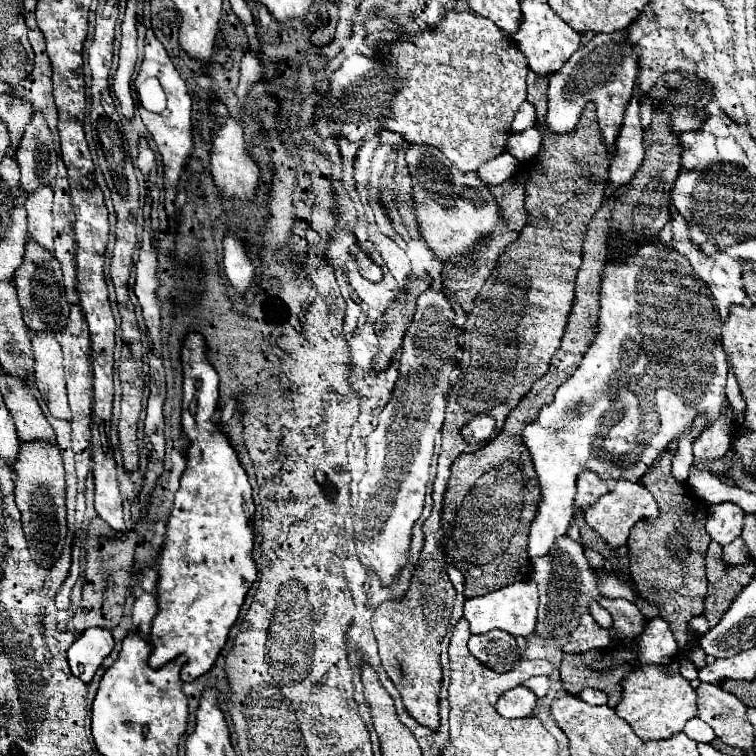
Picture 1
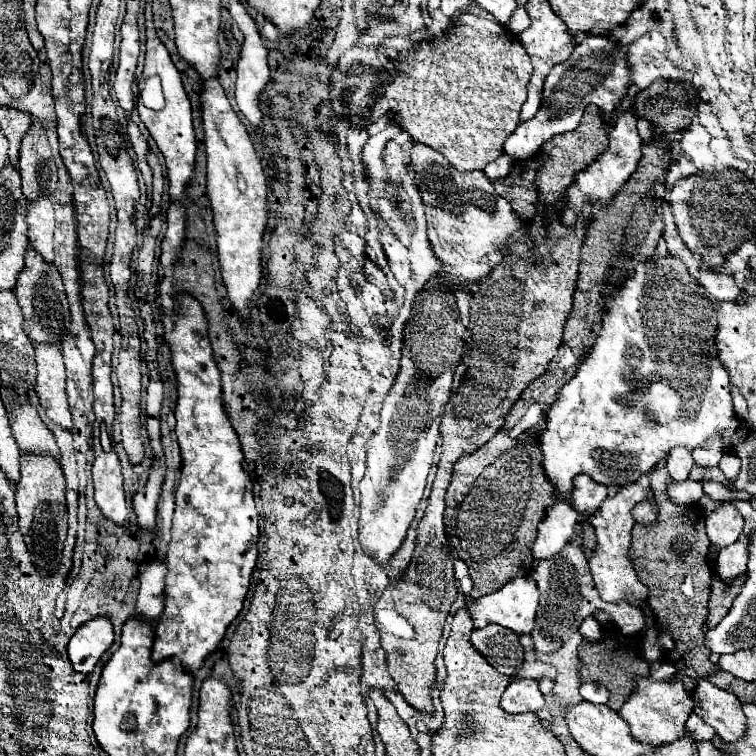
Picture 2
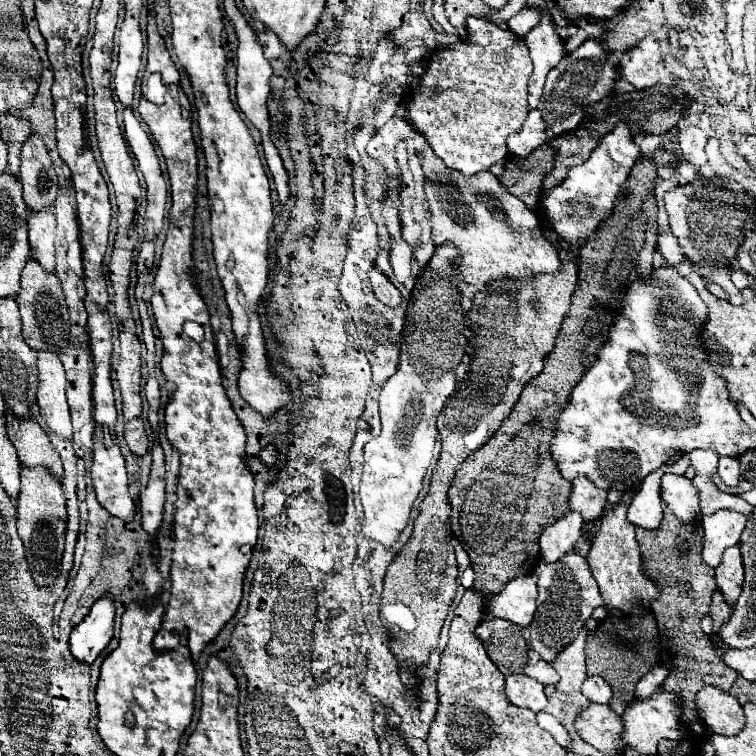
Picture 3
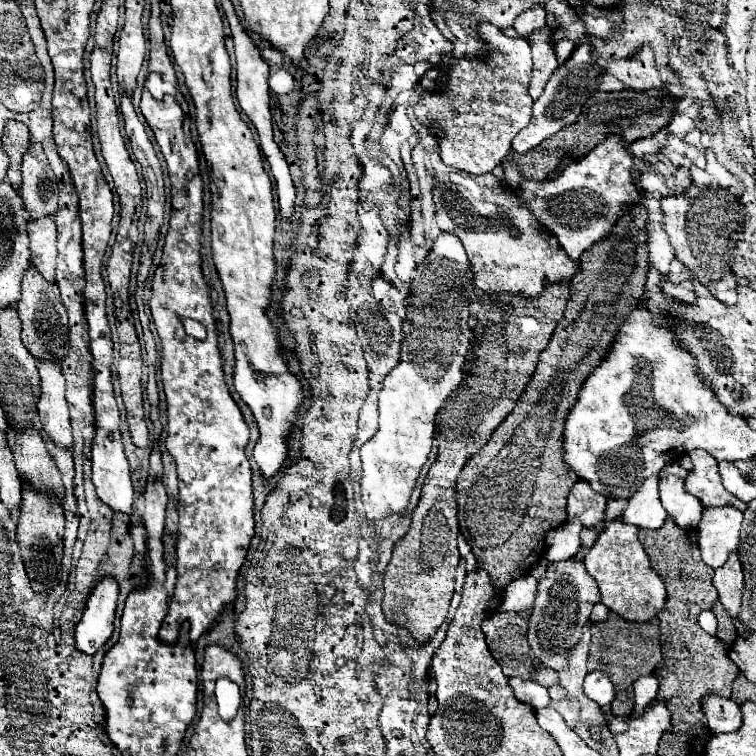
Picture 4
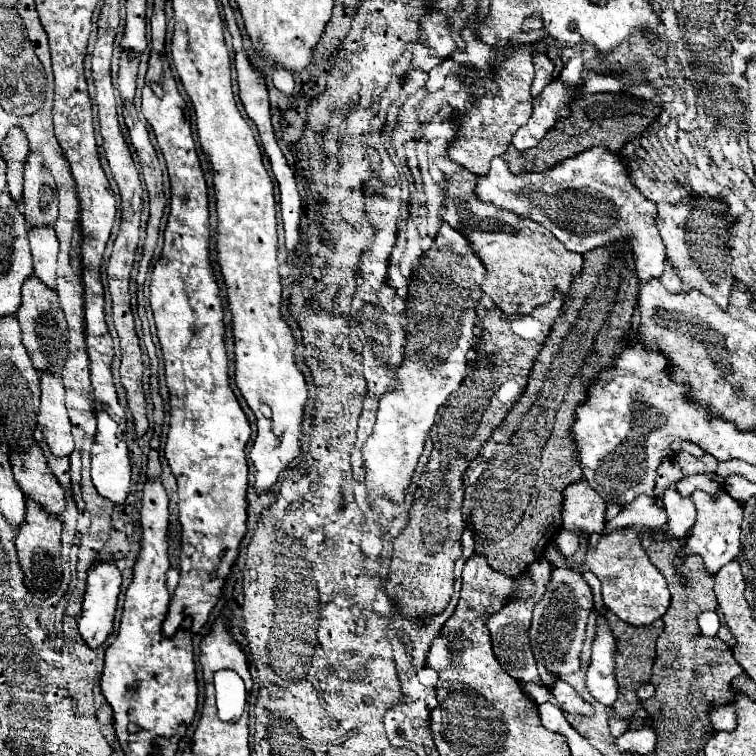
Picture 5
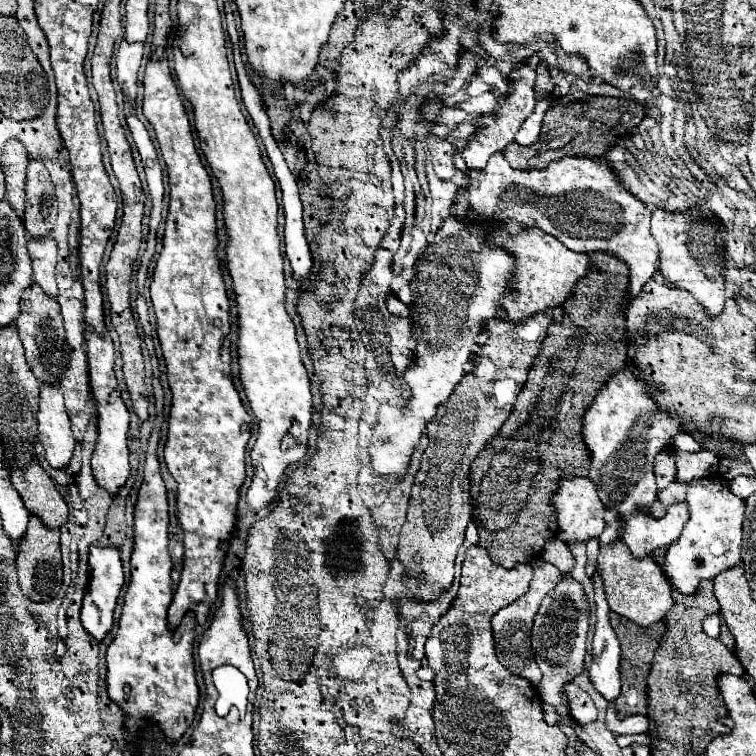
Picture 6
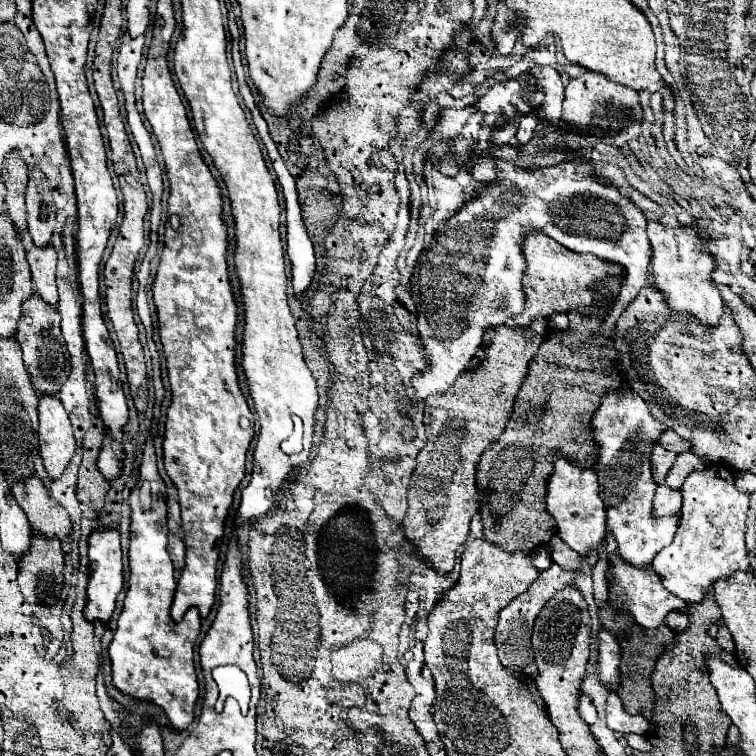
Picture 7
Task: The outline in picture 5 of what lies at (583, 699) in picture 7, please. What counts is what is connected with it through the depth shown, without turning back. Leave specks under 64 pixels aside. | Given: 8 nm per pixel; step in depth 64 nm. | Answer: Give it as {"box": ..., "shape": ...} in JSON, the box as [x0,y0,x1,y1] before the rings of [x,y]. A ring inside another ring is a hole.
{"box":[552,680,594,716],"shape":[[[558,680],[554,686],[552,686],[552,698],[554,698],[554,704],[564,708],[566,712],[572,712],[572,714],[582,714],[582,716],[588,716],[590,712],[594,710],[588,702],[582,700],[574,688],[568,688],[566,682]]]}

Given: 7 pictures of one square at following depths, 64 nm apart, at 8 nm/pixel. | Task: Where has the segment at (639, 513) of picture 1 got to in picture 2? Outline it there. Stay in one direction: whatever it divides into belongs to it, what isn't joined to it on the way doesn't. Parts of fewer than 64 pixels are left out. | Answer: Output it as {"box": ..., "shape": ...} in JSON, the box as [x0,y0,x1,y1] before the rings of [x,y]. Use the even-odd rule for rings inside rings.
{"box":[588,482,656,606],"shape":[[[638,482],[636,484],[626,484],[626,486],[618,486],[618,492],[614,496],[608,496],[602,506],[588,516],[588,522],[590,526],[594,528],[596,532],[596,538],[598,538],[598,548],[594,550],[592,558],[590,558],[590,568],[592,568],[592,574],[594,574],[594,582],[596,582],[596,588],[600,592],[600,596],[608,602],[620,602],[620,600],[626,600],[630,604],[636,604],[636,606],[642,606],[646,602],[646,596],[648,596],[648,588],[644,584],[640,584],[640,580],[636,580],[636,572],[634,572],[634,566],[628,558],[628,544],[632,540],[632,526],[634,526],[634,518],[632,518],[632,510],[636,504],[640,502],[650,502],[656,510],[656,504],[654,504],[654,496],[650,494],[648,488],[640,486]]]}

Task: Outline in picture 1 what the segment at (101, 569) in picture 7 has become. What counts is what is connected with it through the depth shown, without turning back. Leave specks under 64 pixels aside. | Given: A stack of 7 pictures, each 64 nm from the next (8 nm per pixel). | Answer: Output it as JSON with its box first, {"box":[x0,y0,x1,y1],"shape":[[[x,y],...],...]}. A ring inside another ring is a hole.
{"box":[68,628,114,684],"shape":[[[106,628],[86,630],[68,650],[68,664],[76,678],[88,684],[106,656],[114,650],[112,632]]]}

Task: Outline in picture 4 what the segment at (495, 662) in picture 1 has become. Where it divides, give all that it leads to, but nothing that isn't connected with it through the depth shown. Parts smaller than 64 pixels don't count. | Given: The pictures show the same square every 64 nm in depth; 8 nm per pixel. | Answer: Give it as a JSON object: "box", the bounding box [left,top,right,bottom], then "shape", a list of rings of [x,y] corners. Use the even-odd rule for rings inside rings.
{"box":[482,612,534,678],"shape":[[[494,612],[490,618],[482,622],[482,632],[486,636],[486,644],[494,660],[502,666],[502,672],[506,676],[520,676],[520,678],[530,678],[530,670],[534,668],[532,658],[530,658],[530,646],[526,638],[526,620],[520,616],[510,616],[510,612]]]}

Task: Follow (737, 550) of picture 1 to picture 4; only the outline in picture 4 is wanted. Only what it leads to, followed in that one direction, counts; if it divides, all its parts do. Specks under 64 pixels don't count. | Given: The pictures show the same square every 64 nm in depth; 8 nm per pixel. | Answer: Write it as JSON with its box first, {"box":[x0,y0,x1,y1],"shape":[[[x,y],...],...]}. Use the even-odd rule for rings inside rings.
{"box":[714,552,742,624],"shape":[[[732,552],[726,564],[716,570],[714,586],[718,590],[718,600],[724,604],[724,608],[730,612],[736,624],[738,622],[736,614],[740,608],[740,598],[742,598],[742,566],[738,560],[738,552]]]}

